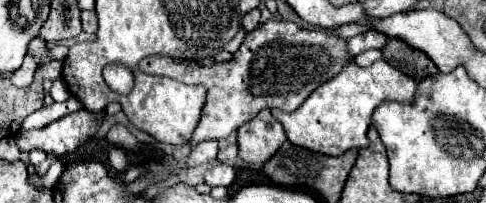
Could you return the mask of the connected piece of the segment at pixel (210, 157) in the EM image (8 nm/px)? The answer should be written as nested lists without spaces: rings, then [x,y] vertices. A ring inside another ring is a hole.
[[[207,140],[207,142],[201,142],[193,148],[189,160],[187,160],[187,168],[191,166],[201,166],[201,164],[207,164],[207,162],[213,162],[217,158],[217,142],[213,140]]]

